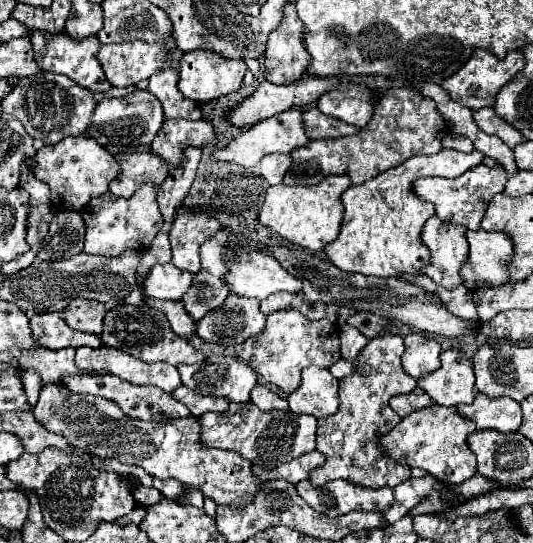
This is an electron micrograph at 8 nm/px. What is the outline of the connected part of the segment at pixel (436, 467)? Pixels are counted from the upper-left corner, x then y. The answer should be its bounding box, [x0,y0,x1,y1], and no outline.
[380,404,476,484]

